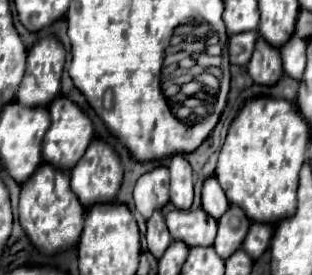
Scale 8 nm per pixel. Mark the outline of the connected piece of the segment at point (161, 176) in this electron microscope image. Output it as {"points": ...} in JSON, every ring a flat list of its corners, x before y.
{"points":[[155,167,151,173,139,177,133,191,135,207,147,221,153,211,163,209,169,203,169,169]]}

